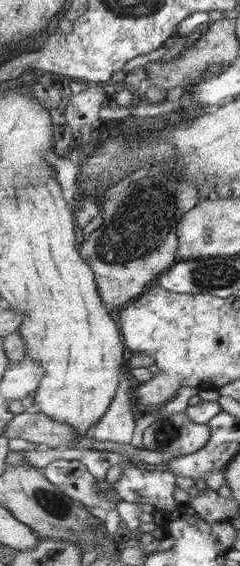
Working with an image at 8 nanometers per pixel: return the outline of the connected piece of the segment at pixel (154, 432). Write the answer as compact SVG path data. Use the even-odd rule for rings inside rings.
M186 411L160 417L144 430L142 443L148 450L178 457L190 455L208 445L209 424L192 421Z

